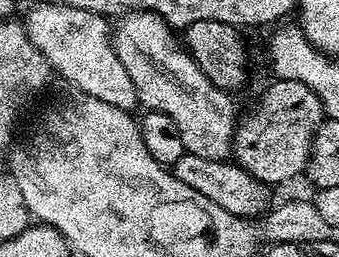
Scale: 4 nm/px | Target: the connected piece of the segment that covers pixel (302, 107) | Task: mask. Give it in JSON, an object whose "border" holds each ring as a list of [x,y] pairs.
{"border":[[[277,78],[261,94],[257,107],[236,123],[231,143],[231,158],[256,182],[289,182],[296,174],[304,175],[309,149],[323,121],[321,101],[305,84]]]}

